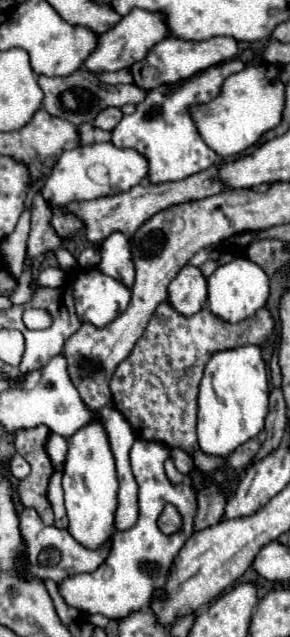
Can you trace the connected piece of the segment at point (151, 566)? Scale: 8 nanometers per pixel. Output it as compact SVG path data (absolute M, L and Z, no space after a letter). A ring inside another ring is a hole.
M135 440L131 448L131 468L139 484L139 520L131 530L115 532L111 540L109 556L95 572L77 574L59 584L59 594L65 598L69 606L89 614L103 614L113 620L123 620L125 616L129 616L129 612L135 612L137 608L151 608L155 600L153 596L155 592L159 592L159 598L165 600L165 592L163 592L165 582L171 574L179 550L195 532L193 518L197 512L197 498L191 486L187 482L171 484L167 480L163 470L163 462L167 458L169 458L167 446L149 440ZM159 502L171 502L173 506L179 508L183 516L183 530L179 534L165 536L157 528Z

